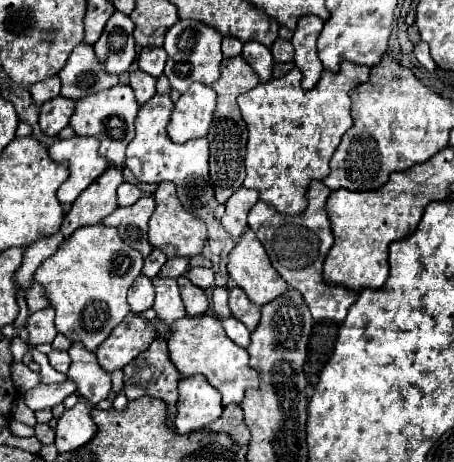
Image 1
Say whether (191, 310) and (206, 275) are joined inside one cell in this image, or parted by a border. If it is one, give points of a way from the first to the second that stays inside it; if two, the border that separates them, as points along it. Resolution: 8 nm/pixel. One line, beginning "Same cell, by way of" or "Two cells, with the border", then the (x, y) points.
Two cells, with the border (185, 275), (196, 286), (199, 286), (200, 288), (202, 288), (202, 290), (205, 291)

